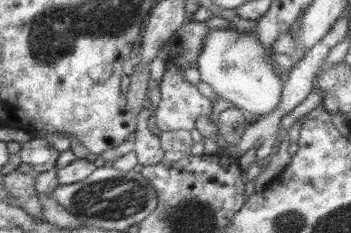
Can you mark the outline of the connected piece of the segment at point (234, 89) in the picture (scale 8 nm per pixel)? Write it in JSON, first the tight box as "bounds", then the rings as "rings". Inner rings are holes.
{"bounds":[198,29,284,118],"rings":[[[232,29],[211,30],[210,35],[206,38],[204,50],[202,50],[202,54],[198,59],[198,67],[201,71],[202,79],[212,87],[215,94],[233,103],[236,108],[259,118],[264,118],[266,115],[274,113],[274,109],[277,108],[281,101],[284,77],[279,77],[275,72],[274,65],[276,64],[271,60],[268,49],[262,45],[262,41],[258,41],[258,37]]]}

